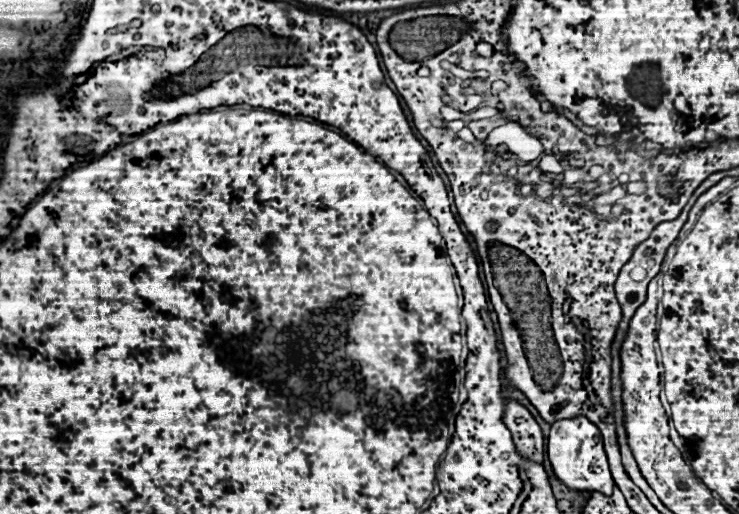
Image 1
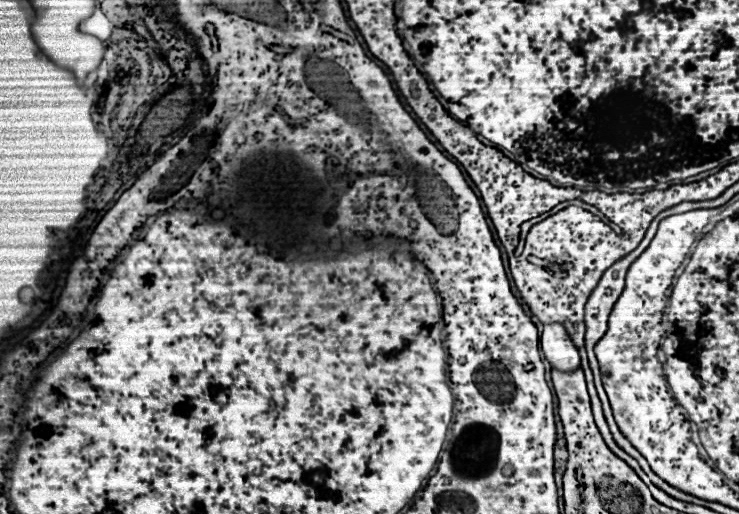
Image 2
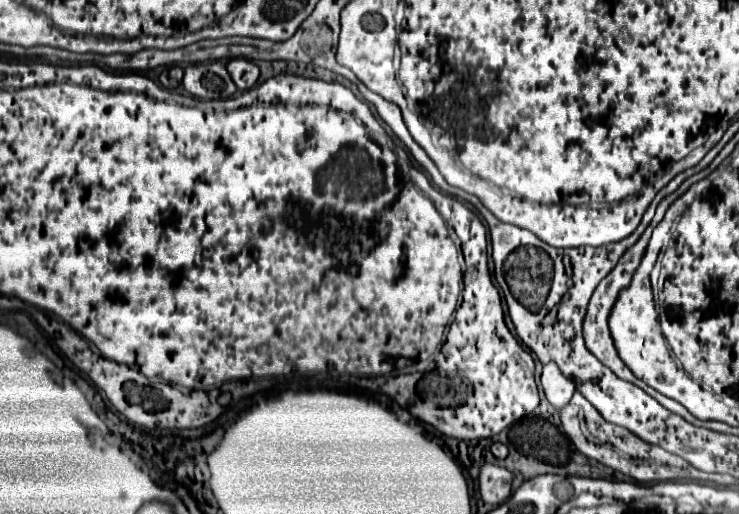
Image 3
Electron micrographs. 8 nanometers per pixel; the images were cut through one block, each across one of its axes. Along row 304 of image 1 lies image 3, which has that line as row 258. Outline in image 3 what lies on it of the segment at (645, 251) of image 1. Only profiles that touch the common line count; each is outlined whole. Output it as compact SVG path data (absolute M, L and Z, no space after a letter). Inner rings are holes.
M650 224L650 226L646 228L646 232L640 236L640 240L638 240L632 248L628 248L628 250L622 254L622 258L620 258L620 262L616 264L616 268L598 284L598 288L594 290L594 294L592 294L592 298L590 298L588 312L586 312L584 326L582 326L582 332L584 332L586 348L588 348L592 354L612 354L612 356L618 356L618 352L616 352L616 348L614 348L614 342L612 342L612 336L610 336L610 330L608 330L608 316L610 316L610 310L612 310L616 298L618 298L618 292L630 284L630 278L632 278L634 270L638 268L640 258L642 258L646 246L648 246L652 228L654 228L654 226Z

